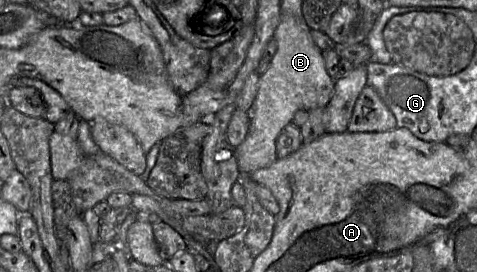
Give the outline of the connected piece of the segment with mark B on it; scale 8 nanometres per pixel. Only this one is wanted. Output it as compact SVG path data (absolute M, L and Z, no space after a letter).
M281 16L274 33L277 51L268 70L260 76L257 93L249 110L250 126L245 139L236 147L241 173L265 168L276 159L276 139L300 110L325 108L334 93L335 80L328 74L323 51L314 43L311 29L303 17Z

